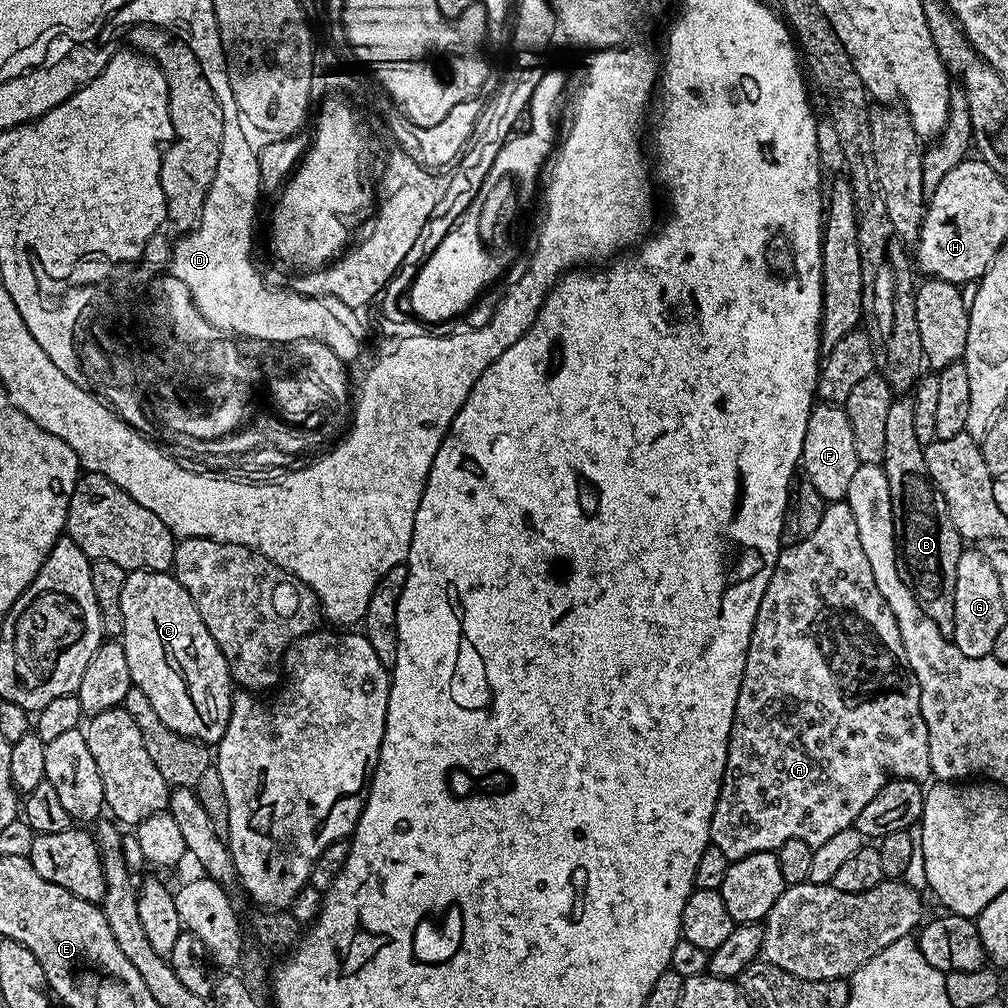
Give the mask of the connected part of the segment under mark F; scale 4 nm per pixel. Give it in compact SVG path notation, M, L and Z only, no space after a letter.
M820 402L815 405L806 422L806 438L800 455L803 475L814 482L814 490L822 494L825 502L840 502L850 490L854 470L860 468L860 459L854 450L854 430L850 430L850 418L838 404Z

